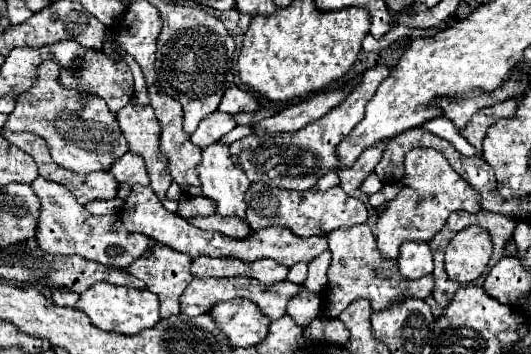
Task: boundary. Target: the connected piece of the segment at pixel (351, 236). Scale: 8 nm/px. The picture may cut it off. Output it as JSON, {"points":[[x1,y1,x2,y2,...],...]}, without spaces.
{"points":[[358,225,358,227,338,227,330,231,328,235,328,245,332,253,332,261,328,267,328,303,324,307,324,315,330,319,336,319,354,299,364,297,372,303,374,311,382,311,390,307,390,303,396,303,404,297,416,295,418,299,426,299,432,295,434,289,434,279,432,275,426,275,418,281,404,279,398,271,396,261,388,261,376,247,374,233,370,231,368,225]]}

